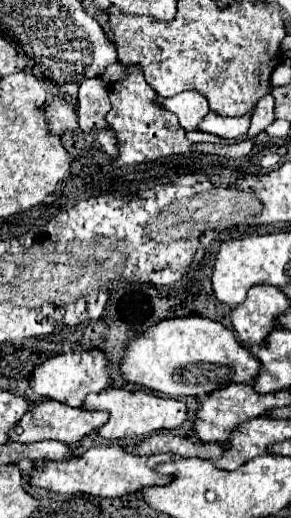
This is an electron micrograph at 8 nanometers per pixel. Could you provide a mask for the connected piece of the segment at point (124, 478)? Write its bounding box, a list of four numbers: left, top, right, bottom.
[31,445,173,497]

